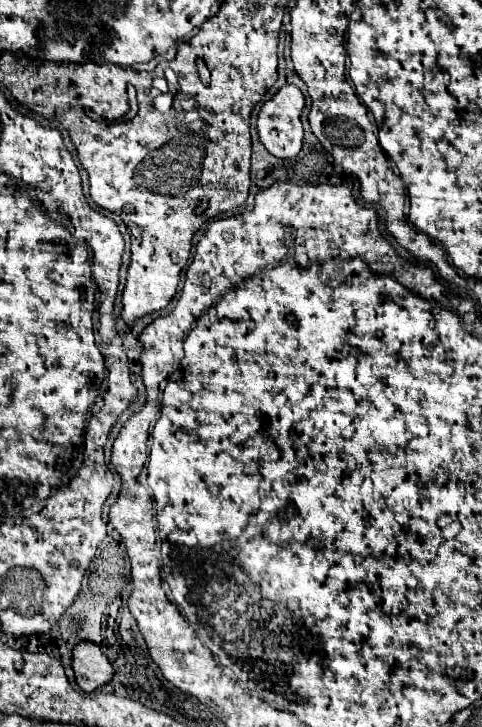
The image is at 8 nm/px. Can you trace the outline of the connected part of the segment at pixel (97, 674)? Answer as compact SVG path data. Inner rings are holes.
M80 642L72 654L72 666L80 690L94 692L114 678L112 662L94 642Z

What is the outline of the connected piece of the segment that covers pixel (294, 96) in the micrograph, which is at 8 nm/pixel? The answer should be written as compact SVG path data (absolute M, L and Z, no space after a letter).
M286 84L282 86L274 98L270 98L260 114L258 114L258 134L266 150L278 158L294 158L302 148L302 110L304 110L304 94L298 86Z

